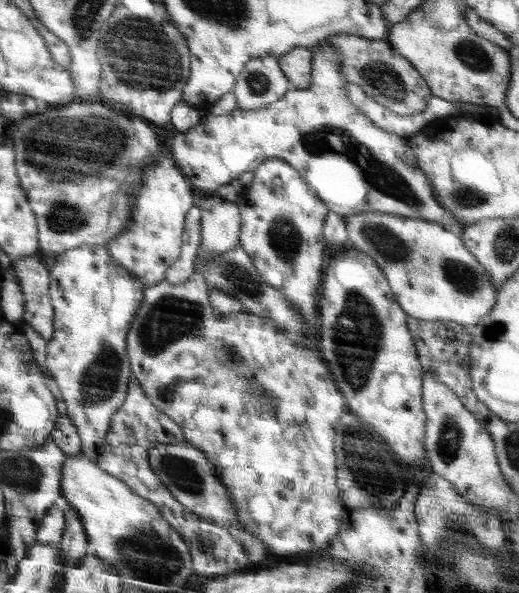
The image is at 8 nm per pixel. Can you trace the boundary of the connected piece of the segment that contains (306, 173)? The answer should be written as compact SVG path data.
M329 39L321 41L314 48L317 52L312 56L311 81L306 89L292 88L281 100L264 109L243 110L237 107L229 114L205 116L200 125L193 126L189 132L177 134L171 140L171 156L187 181L203 190L218 190L235 181L240 174L254 173L263 161L281 158L300 171L316 195L329 205L330 211L345 216L357 213L394 214L434 222L446 229L457 226L464 232L465 222L460 222L451 210L445 210L439 198L435 197L433 182L416 165L406 137L381 130L352 105L346 95L349 82L341 72L341 63L337 62L337 52Z

